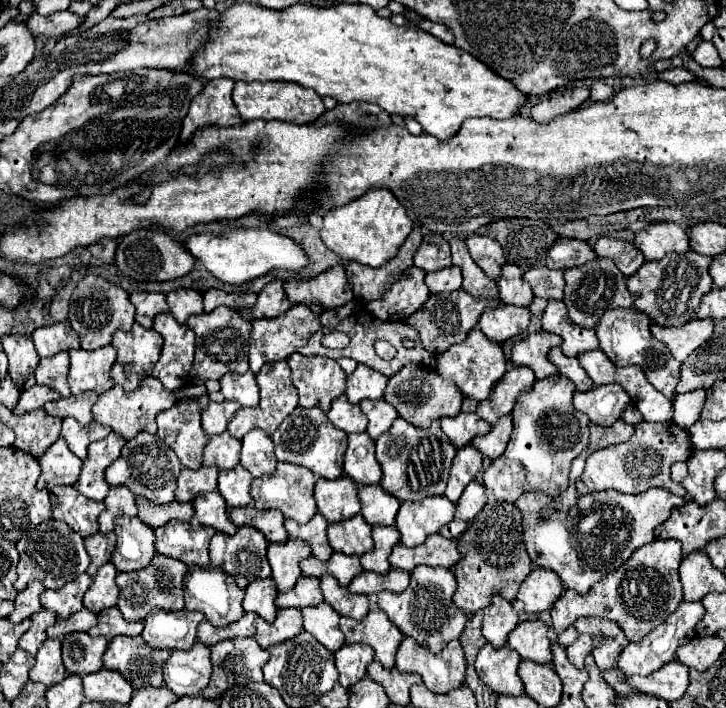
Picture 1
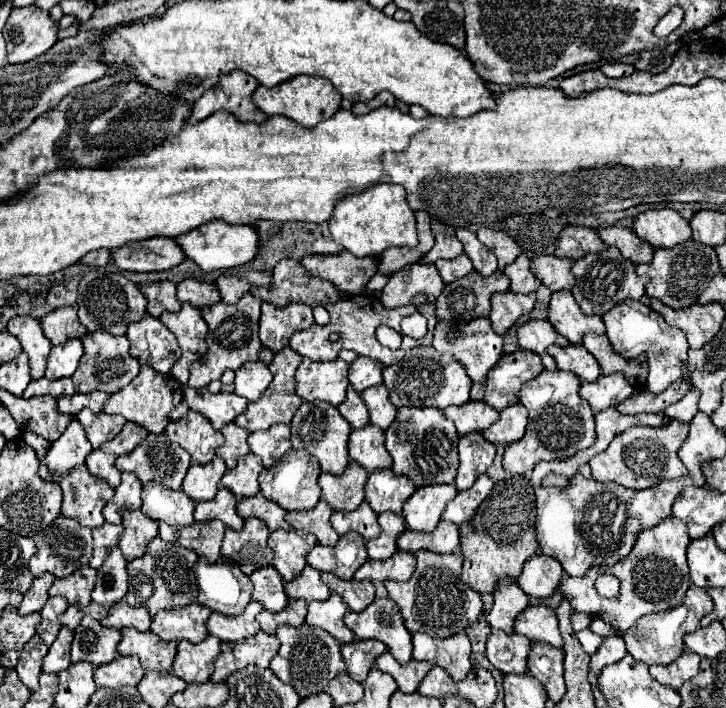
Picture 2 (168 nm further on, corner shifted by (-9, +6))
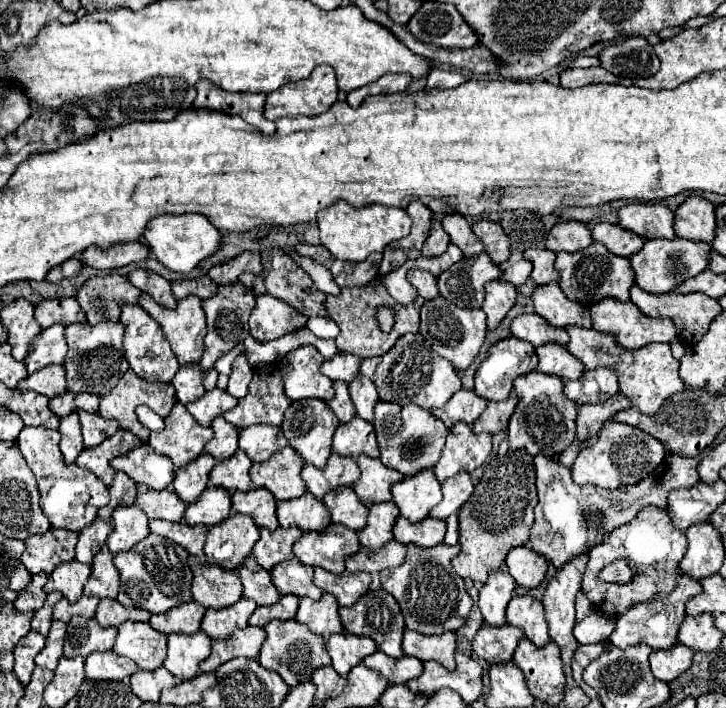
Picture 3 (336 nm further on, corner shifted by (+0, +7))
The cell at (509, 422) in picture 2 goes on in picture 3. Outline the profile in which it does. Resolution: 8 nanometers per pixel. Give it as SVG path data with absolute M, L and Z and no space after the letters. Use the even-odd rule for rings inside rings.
M511 393L511 397L507 401L501 401L501 403L489 403L483 417L477 419L477 423L473 423L473 433L489 433L489 435L495 435L499 431L505 431L507 429L507 423L509 423L509 417L515 413L515 407L517 407L517 395Z

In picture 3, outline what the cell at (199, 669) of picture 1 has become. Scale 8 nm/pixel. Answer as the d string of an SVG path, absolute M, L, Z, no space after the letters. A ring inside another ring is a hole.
M197 631L193 635L173 633L169 635L163 667L171 671L179 681L187 681L199 675L199 663L209 657L209 653L211 639L203 631Z

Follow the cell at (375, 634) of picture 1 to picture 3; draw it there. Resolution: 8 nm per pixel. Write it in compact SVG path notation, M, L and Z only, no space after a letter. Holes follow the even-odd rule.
M383 589L367 591L353 607L341 607L339 615L341 615L341 623L343 623L343 627L349 635L373 639L385 655L391 655L391 657L403 655L401 639L403 639L403 633L405 633L405 623L403 623L403 615L399 611L397 601L387 591L383 591Z

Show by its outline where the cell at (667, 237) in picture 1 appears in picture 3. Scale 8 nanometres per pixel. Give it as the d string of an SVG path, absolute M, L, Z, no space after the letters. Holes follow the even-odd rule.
M629 203L619 211L619 225L643 239L673 239L675 221L663 203Z

